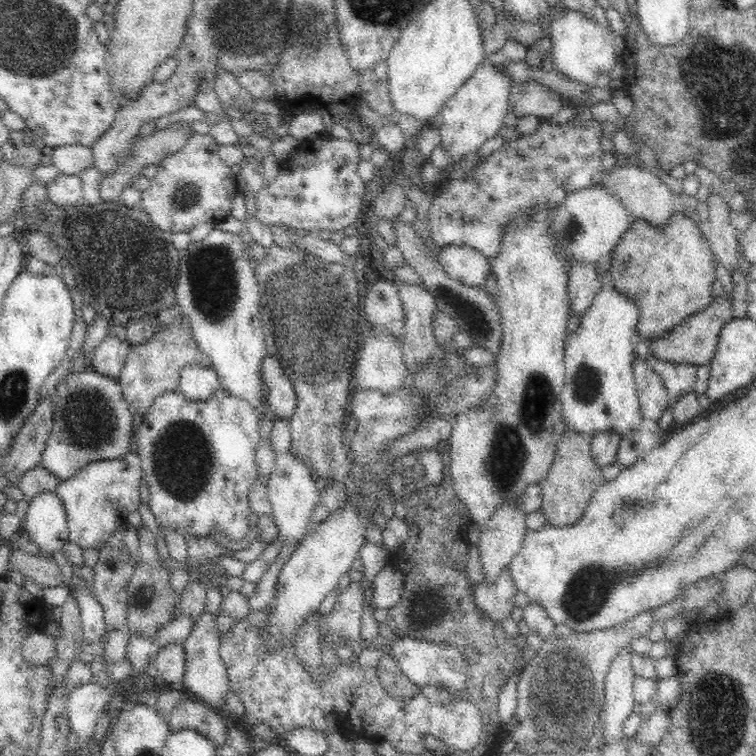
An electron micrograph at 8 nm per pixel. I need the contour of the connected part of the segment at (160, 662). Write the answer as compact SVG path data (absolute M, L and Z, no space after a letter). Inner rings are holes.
M183 643L164 645L154 658L157 668L157 682L183 688L186 676L186 649Z

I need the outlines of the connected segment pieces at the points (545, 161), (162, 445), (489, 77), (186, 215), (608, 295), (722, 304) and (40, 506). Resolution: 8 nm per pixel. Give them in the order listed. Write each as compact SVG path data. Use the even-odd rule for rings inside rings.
M542 120L537 132L525 136L522 140L508 142L506 147L478 160L475 166L465 169L465 175L450 179L441 191L432 196L429 211L432 241L440 249L452 246L469 247L478 250L490 260L496 259L511 227L530 223L543 209L554 209L558 204L562 204L570 192L599 184L604 172L601 163L601 138L603 133L596 121L592 128L580 129L572 127L570 122L558 127Z
M216 390L206 402L188 400L180 391L167 392L154 401L150 412L138 419L133 436L141 460L144 483L150 492L149 504L157 530L164 536L168 532L183 534L188 543L192 538L222 540L221 546L239 550L245 547L250 532L251 491L255 488L257 470L255 456L260 440L260 424L248 404Z
M484 59L448 100L436 127L442 138L441 145L450 152L455 165L462 165L461 159L466 154L478 150L488 138L492 138L503 127L504 116L510 112L512 86L512 77L502 66L496 66L490 60Z
M194 134L180 152L170 153L155 164L157 173L141 196L143 211L155 228L171 233L190 233L202 223L220 220L218 212L222 212L222 216L230 214L232 198L239 188L236 175L218 155L218 145L210 135Z
M608 282L596 292L590 306L579 317L574 338L566 340L562 416L567 427L589 436L594 433L625 433L642 418L635 389L634 352L642 307L638 297L623 294Z
M726 299L712 300L704 312L686 318L660 339L651 340L650 355L662 363L708 366L714 359L724 326L733 320L732 315L731 305Z
M54 492L36 494L22 520L34 544L42 549L42 556L50 556L69 542L68 515L64 501Z

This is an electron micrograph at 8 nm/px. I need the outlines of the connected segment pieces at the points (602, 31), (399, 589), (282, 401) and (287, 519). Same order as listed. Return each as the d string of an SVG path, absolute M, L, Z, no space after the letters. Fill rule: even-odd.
M564 10L561 15L551 22L549 34L551 38L551 53L552 57L556 59L556 70L558 72L565 74L569 79L583 82L589 88L599 88L610 99L618 89L623 90L623 88L616 88L610 85L612 84L610 72L612 72L612 68L617 62L617 54L613 46L613 38L609 33L609 27L598 25L598 23L586 17L584 14Z
M388 561L373 580L371 604L378 609L394 608L404 594L404 573L398 567L392 567L393 561Z
M269 355L264 360L262 377L266 381L270 409L280 418L291 417L296 410L296 404L298 404L296 389L275 357Z
M284 451L277 455L274 472L270 476L267 487L267 496L272 503L272 517L279 530L279 538L283 538L284 543L304 540L306 534L310 534L309 522L311 514L317 505L321 488L314 477L314 467L296 455L294 451Z

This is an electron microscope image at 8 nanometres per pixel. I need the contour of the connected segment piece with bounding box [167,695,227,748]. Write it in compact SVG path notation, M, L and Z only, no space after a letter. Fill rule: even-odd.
M188 695L167 722L171 733L190 730L207 738L216 748L225 746L227 731L224 717Z

